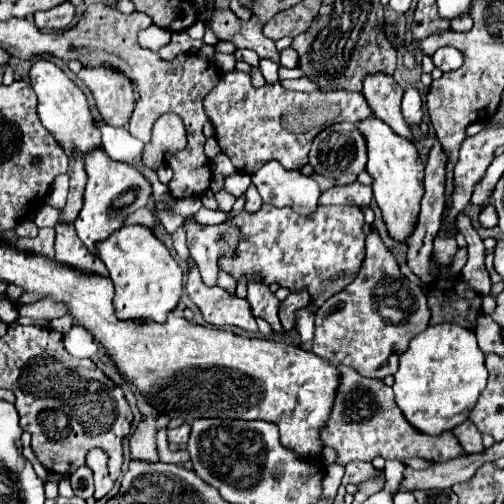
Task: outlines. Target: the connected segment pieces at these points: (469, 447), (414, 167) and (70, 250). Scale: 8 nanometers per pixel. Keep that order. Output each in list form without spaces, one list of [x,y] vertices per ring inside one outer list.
[[[470,420],[460,424],[460,428],[454,428],[454,434],[468,454],[478,454],[478,452],[486,450],[482,446],[482,432]]]
[[[374,116],[358,124],[360,132],[364,132],[366,144],[368,144],[368,174],[374,178],[372,190],[374,198],[382,210],[382,218],[386,224],[386,230],[394,242],[406,242],[412,232],[416,230],[418,212],[420,212],[420,200],[424,196],[424,164],[420,162],[418,150],[414,144],[408,144],[408,140],[396,136],[382,120],[376,120]]]
[[[72,224],[56,226],[56,262],[70,266],[82,274],[108,276],[104,262],[98,256],[92,256],[84,248],[84,244],[80,244],[80,238],[76,236],[76,230],[72,228]]]

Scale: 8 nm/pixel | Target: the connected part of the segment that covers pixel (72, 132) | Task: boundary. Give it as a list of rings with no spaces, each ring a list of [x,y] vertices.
[[[36,60],[36,64],[30,68],[30,84],[38,96],[38,116],[44,128],[56,138],[68,156],[80,152],[82,158],[86,158],[102,146],[100,130],[94,124],[86,96],[56,64],[48,60]]]

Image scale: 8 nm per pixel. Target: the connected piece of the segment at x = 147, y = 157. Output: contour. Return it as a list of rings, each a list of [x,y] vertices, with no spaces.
[[[164,114],[156,124],[152,132],[152,142],[144,148],[144,164],[152,170],[158,170],[158,166],[164,164],[162,154],[164,152],[176,152],[184,148],[184,126],[182,120],[176,118],[176,114]]]

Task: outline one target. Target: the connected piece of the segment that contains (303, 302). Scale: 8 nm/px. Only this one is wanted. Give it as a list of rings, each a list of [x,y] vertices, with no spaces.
[[[296,292],[296,294],[290,294],[282,304],[280,304],[280,320],[282,320],[282,326],[284,330],[292,330],[296,328],[296,310],[302,310],[310,304],[310,296],[308,292]]]

